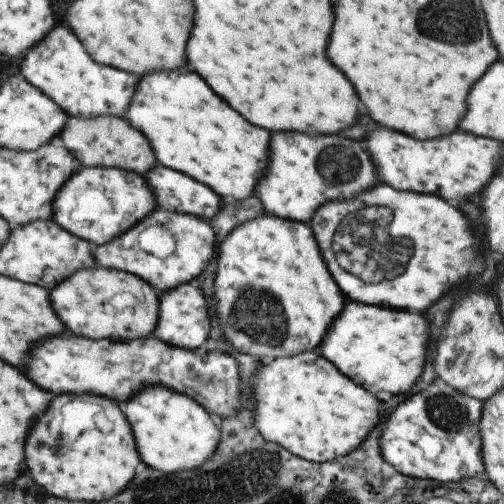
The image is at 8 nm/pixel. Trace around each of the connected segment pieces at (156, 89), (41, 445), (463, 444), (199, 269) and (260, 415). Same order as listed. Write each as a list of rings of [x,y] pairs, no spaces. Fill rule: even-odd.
[[[186,68],[176,72],[154,72],[144,76],[126,112],[126,118],[134,128],[138,128],[148,138],[162,166],[192,176],[194,180],[208,185],[214,192],[220,194],[220,197],[234,196],[238,199],[247,199],[254,196],[254,188],[260,176],[264,176],[268,170],[270,132],[242,118],[234,108],[230,108],[224,100],[220,100],[220,96],[216,96],[212,88],[204,84],[204,80],[196,72],[188,72]]]
[[[60,394],[52,400],[48,412],[40,416],[26,440],[26,460],[32,478],[52,496],[69,501],[100,502],[120,494],[136,474],[141,458],[136,452],[136,440],[127,416],[115,400],[90,394]]]
[[[440,378],[422,392],[408,397],[406,402],[402,402],[391,412],[381,436],[381,455],[398,473],[417,479],[446,484],[475,476],[487,478],[480,432],[482,415],[483,401],[456,390]]]
[[[158,208],[114,241],[94,247],[93,255],[98,266],[139,276],[160,293],[167,294],[169,290],[178,288],[200,276],[206,270],[206,266],[210,270],[210,266],[212,266],[210,260],[216,254],[216,246],[218,246],[216,233],[209,221],[204,222],[200,217],[196,218],[194,215],[164,212]]]
[[[316,350],[261,364],[250,392],[256,392],[258,400],[253,423],[260,434],[313,463],[330,462],[355,451],[381,422],[378,397],[352,382]]]

